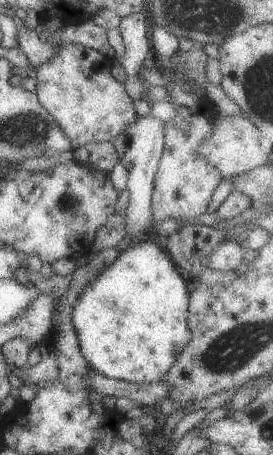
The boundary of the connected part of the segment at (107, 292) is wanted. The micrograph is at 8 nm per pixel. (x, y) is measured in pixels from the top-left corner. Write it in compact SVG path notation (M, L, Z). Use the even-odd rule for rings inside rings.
M146 237L135 243L106 266L86 284L74 310L72 324L76 328L82 355L93 371L106 378L128 381L130 384L148 384L164 381L178 354L192 340L188 325L188 304L191 286L176 270L170 256L156 246L156 239Z

